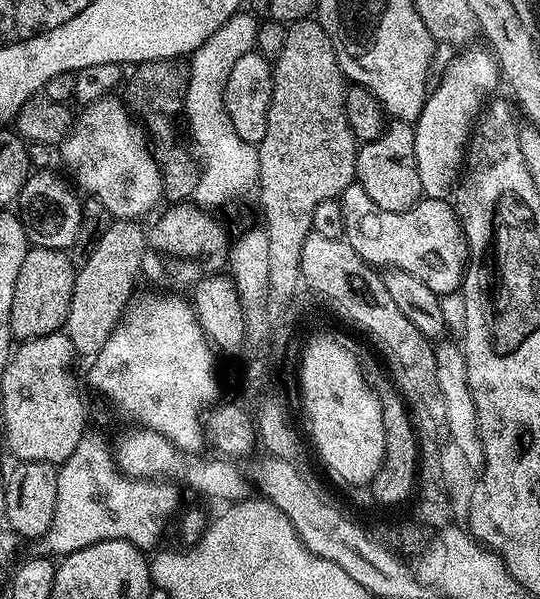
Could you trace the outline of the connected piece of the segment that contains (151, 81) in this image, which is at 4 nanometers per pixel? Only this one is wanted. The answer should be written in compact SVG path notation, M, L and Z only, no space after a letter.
M141 61L135 66L133 73L129 72L126 77L126 84L122 89L122 100L128 107L128 112L133 118L142 120L143 128L146 130L146 136L150 142L152 157L158 163L160 176L162 177L162 197L168 203L184 203L195 194L200 178L201 166L197 158L191 152L188 153L182 146L176 145L176 125L168 116L171 113L179 114L184 103L184 92L188 86L188 74L183 68L172 69L173 62L167 61Z

